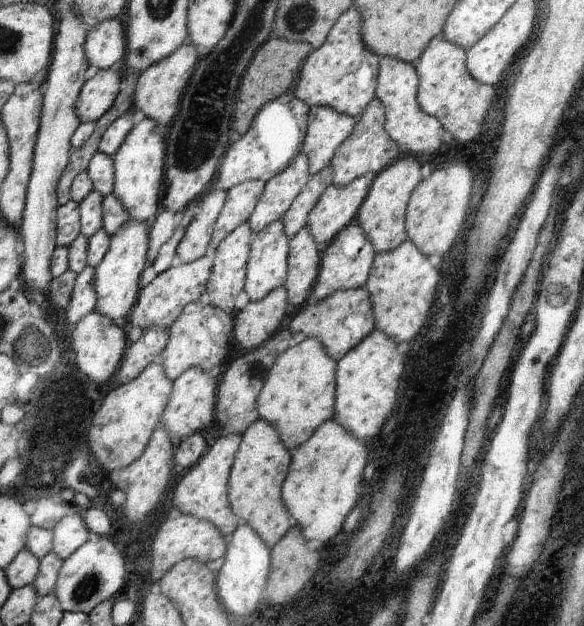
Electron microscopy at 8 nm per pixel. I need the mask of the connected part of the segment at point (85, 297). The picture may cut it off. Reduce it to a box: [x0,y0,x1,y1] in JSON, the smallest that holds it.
[66,267,97,323]

